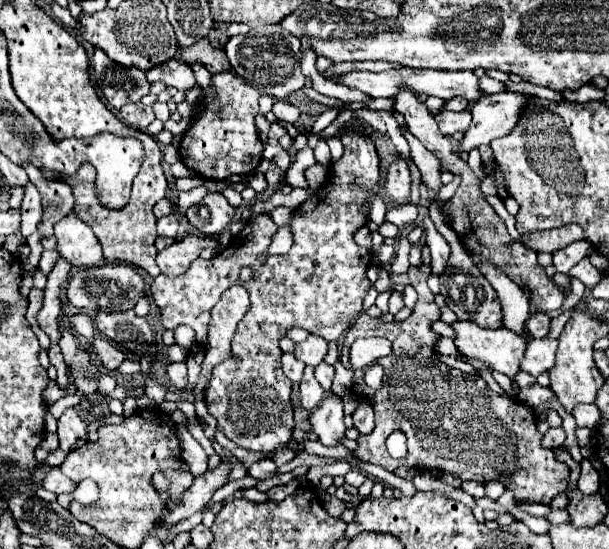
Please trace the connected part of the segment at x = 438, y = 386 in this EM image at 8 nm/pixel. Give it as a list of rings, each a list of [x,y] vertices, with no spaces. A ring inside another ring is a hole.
[[[428,245],[422,247],[422,265],[418,269],[410,269],[410,271],[412,271],[412,285],[418,291],[418,301],[416,301],[416,309],[414,309],[412,317],[408,317],[402,323],[382,323],[380,319],[374,319],[374,317],[362,313],[356,317],[354,325],[348,329],[342,351],[340,351],[342,365],[350,367],[350,357],[348,357],[350,345],[358,337],[386,337],[392,343],[392,353],[388,357],[378,359],[378,365],[384,367],[384,379],[382,379],[380,389],[372,389],[364,383],[362,371],[366,371],[366,369],[354,369],[352,392],[360,395],[362,399],[368,399],[376,413],[374,431],[366,437],[358,437],[358,449],[356,449],[358,459],[380,465],[388,471],[394,471],[394,469],[406,465],[406,467],[436,469],[436,471],[452,473],[452,475],[458,475],[462,481],[468,481],[468,479],[478,481],[478,483],[500,481],[500,483],[504,483],[504,487],[514,491],[514,497],[518,501],[534,501],[534,503],[550,505],[550,501],[566,489],[566,481],[570,475],[568,465],[560,463],[552,449],[542,447],[542,443],[540,443],[542,433],[538,433],[538,427],[536,427],[536,413],[528,405],[524,405],[520,401],[516,403],[514,399],[508,399],[508,397],[500,397],[488,389],[484,379],[464,375],[462,371],[452,369],[440,361],[440,357],[436,353],[436,343],[438,343],[440,335],[432,329],[432,323],[440,319],[440,307],[434,303],[434,295],[426,285],[426,279],[430,275],[430,247]],[[394,429],[404,431],[408,437],[408,455],[402,461],[392,459],[384,445],[386,437]]]

